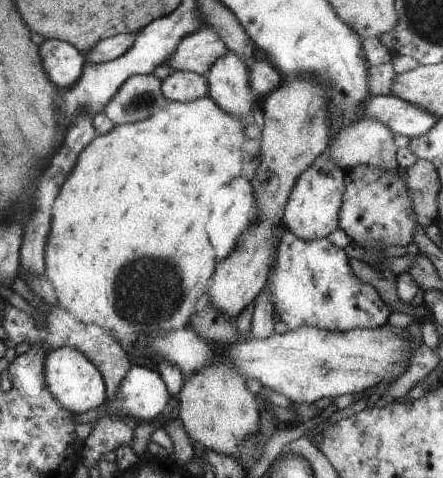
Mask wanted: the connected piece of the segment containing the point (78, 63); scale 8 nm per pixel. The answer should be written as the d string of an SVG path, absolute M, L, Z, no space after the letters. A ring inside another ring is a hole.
M45 40L39 54L47 76L58 88L69 88L82 75L86 63L83 54L63 40Z

